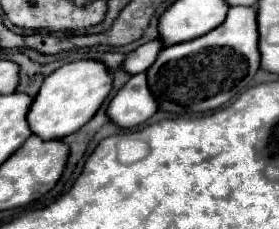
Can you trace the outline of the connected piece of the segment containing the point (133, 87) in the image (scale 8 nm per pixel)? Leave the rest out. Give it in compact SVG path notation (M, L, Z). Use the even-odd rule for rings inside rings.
M145 74L131 76L107 106L109 120L119 128L135 128L147 122L155 112L157 102L147 88Z

